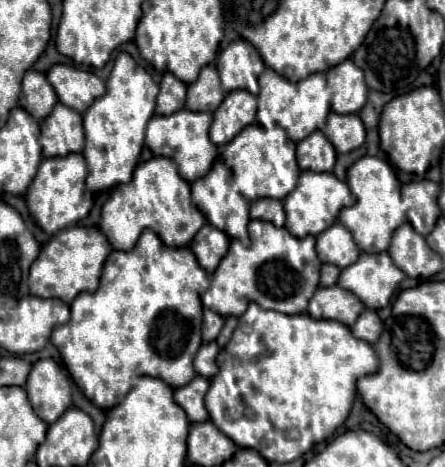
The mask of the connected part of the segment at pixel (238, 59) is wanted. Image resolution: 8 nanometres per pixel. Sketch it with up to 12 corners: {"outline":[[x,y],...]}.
{"outline":[[245,42],[217,58],[221,88],[259,92],[265,64]]}

